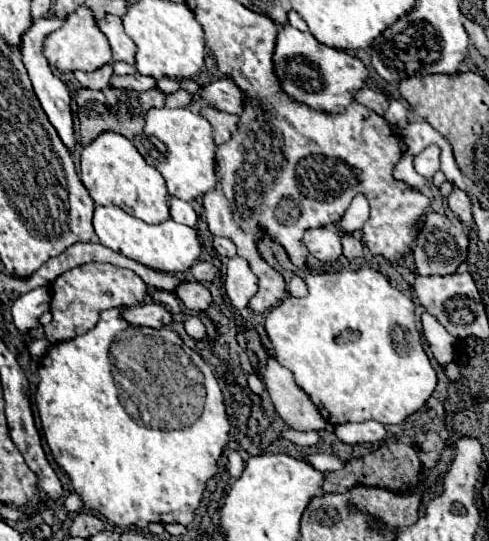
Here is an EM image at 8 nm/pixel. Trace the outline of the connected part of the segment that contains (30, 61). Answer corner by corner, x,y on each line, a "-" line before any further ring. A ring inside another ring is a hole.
56,16
44,18
44,20
34,20
32,28
22,36
20,54
22,54
22,62
24,62
26,70
28,70
28,76
30,76
30,80
32,80
34,92
36,92
36,96
38,96
38,100
40,100
40,104
42,104
48,120
50,120
50,124
56,128
56,132
58,132
60,140
64,142
64,146
66,146
70,152
74,152
76,138
74,138
74,130
72,130
70,94
68,94
68,88
62,84
62,80
52,74
52,70
50,70
50,66
48,66
48,60
46,60
46,56
44,56
44,40
46,40
52,32
60,30
62,26
64,26
64,18
56,18

